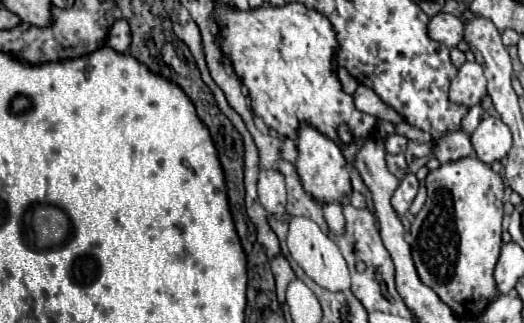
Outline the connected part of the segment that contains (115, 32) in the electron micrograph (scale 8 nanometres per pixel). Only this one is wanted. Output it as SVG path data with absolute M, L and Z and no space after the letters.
M118 19L114 25L112 25L112 31L108 33L108 45L118 51L118 53L124 53L128 47L130 47L130 27L128 27L128 21L126 19Z

